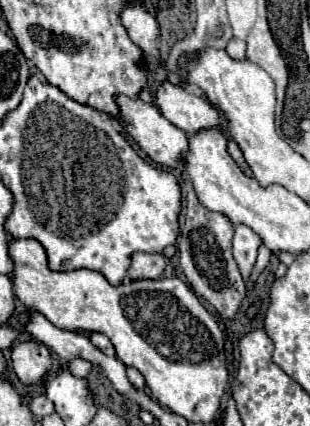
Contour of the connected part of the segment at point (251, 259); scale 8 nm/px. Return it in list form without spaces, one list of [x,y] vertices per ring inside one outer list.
[[[239,224],[235,228],[235,236],[233,236],[233,258],[241,270],[241,276],[247,284],[247,292],[253,290],[253,282],[251,282],[251,274],[255,268],[255,260],[257,260],[257,248],[259,248],[261,240],[259,236],[249,228]]]

